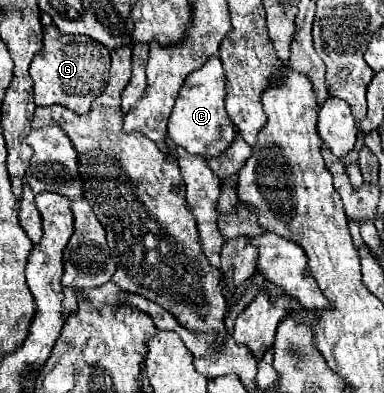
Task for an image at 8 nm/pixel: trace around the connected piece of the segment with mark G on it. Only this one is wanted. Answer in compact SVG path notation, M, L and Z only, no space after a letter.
M47 26L43 38L43 48L35 54L29 74L35 82L35 104L37 106L53 106L61 104L77 114L85 114L91 108L91 102L105 90L109 80L109 50L85 36L65 36L57 30L57 26Z

